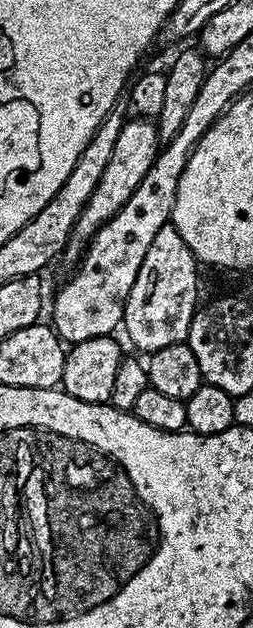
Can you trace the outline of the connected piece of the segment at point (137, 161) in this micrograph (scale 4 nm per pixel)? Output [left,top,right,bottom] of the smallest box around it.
[65,119,159,258]

